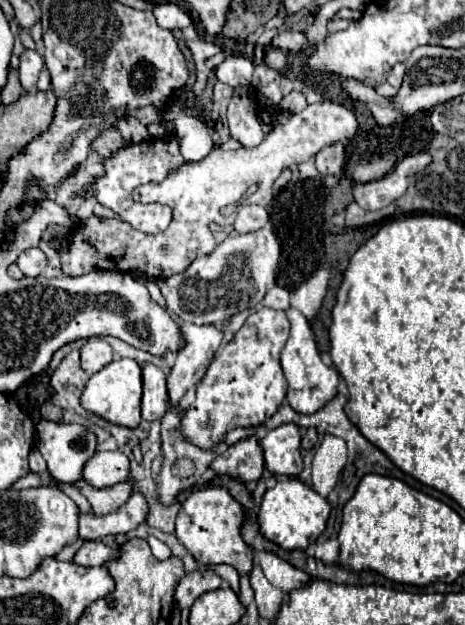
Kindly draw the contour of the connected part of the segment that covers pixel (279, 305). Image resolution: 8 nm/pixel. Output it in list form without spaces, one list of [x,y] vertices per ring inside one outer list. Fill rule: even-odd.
[[[272,286],[266,292],[262,304],[266,308],[272,308],[272,310],[288,310],[290,308],[290,292],[282,286]]]

